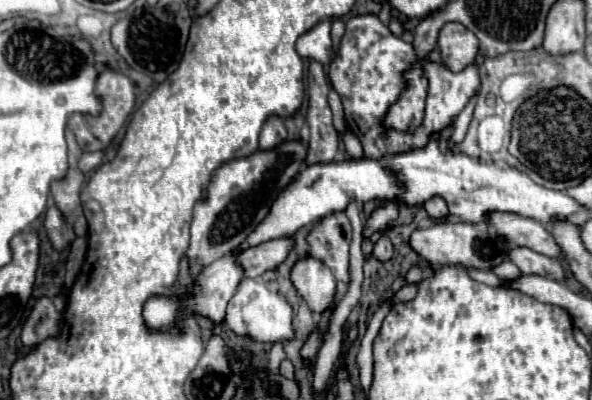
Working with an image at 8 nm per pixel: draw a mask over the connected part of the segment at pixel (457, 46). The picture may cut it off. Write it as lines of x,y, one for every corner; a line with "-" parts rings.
446,23
438,35
442,63
450,71
462,71
472,65
478,55
478,39
460,23

